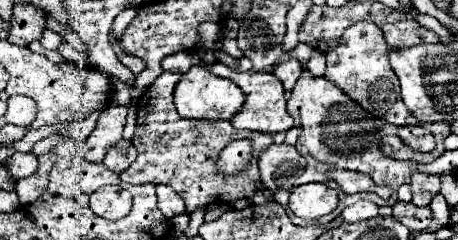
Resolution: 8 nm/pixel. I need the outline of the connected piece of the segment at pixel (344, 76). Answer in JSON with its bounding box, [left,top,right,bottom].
[325,22,419,126]

